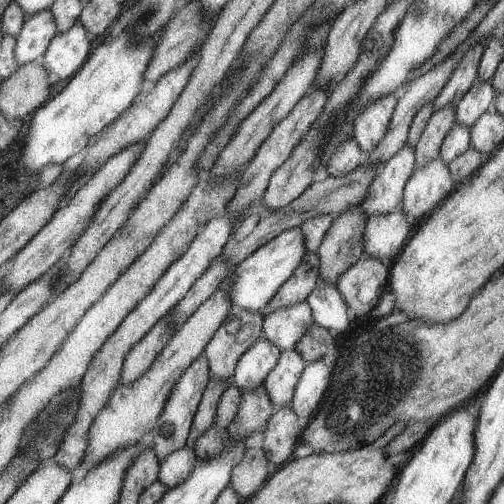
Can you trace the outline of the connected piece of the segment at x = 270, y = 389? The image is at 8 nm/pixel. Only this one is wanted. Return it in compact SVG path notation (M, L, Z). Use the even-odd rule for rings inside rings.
M282 350L277 368L267 376L264 382L271 402L278 408L292 406L295 388L307 365L306 360L296 350L287 352Z

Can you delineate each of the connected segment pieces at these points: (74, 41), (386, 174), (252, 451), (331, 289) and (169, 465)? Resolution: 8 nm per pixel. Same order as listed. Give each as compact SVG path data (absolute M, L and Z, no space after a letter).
M80 21L71 30L57 35L41 61L49 72L49 81L63 83L72 79L88 62L93 50L91 41Z
M411 146L399 150L393 158L381 165L377 180L371 184L361 210L371 216L387 216L397 210L405 196L405 187L416 169L416 150Z
M248 448L241 462L233 468L231 486L246 501L267 484L273 471L274 468L262 448Z
M320 278L315 292L311 292L307 301L313 310L315 323L329 330L334 337L351 326L347 301L335 284Z
M188 444L185 448L173 452L163 464L160 464L159 481L168 489L181 486L197 466L198 456L193 447Z

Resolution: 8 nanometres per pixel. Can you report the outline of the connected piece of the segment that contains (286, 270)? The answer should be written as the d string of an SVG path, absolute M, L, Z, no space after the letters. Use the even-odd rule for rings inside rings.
M301 226L277 235L277 238L256 250L235 268L237 276L233 278L233 284L229 290L229 298L233 306L263 312L264 308L275 298L277 292L283 288L283 284L289 278L293 278L297 268L301 268L307 252L309 250L305 244L305 234Z

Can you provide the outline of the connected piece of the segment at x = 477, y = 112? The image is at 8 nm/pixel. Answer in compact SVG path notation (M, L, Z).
M479 80L478 84L473 86L465 98L456 104L456 120L459 124L473 128L475 122L487 112L487 108L493 104L497 92L492 82L483 82Z

